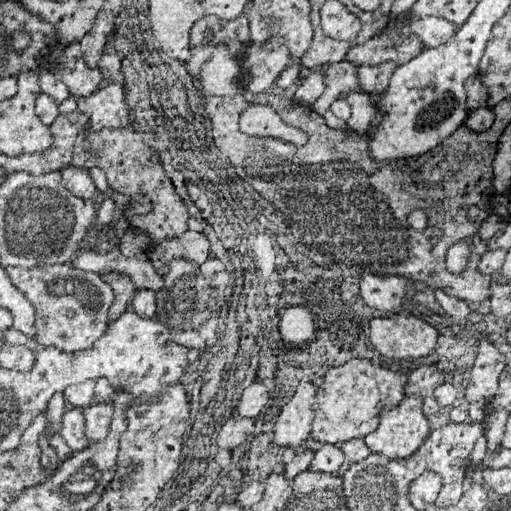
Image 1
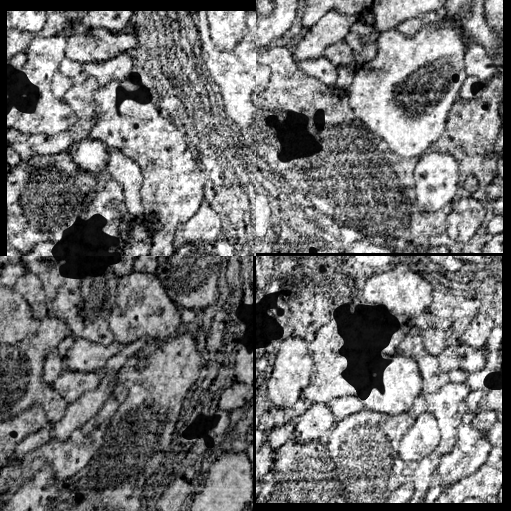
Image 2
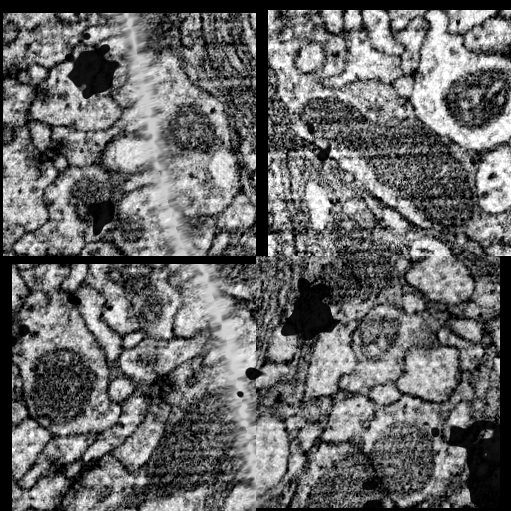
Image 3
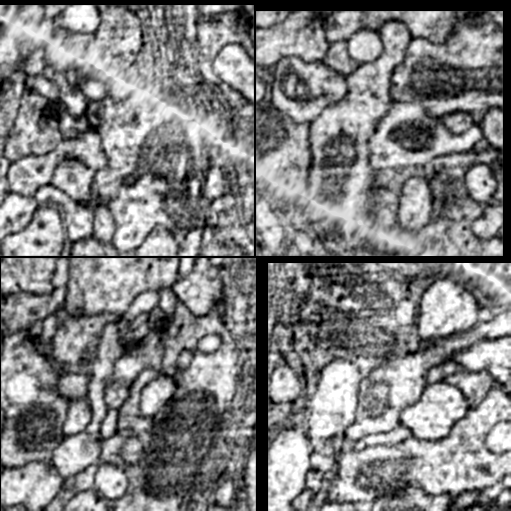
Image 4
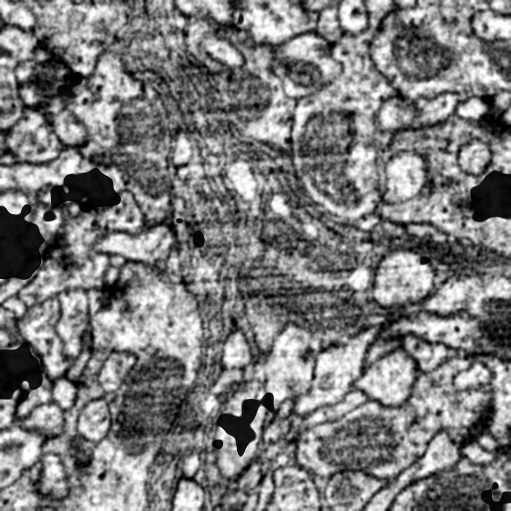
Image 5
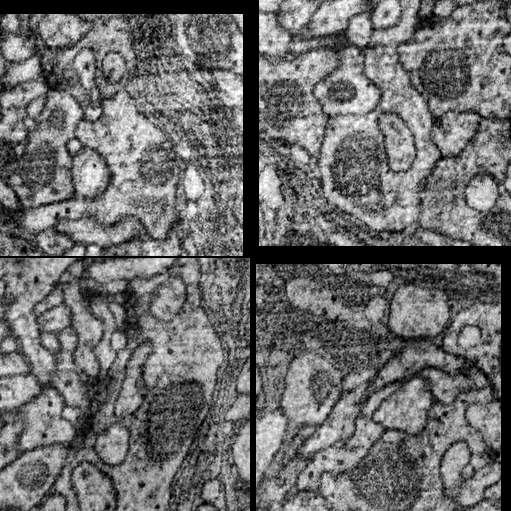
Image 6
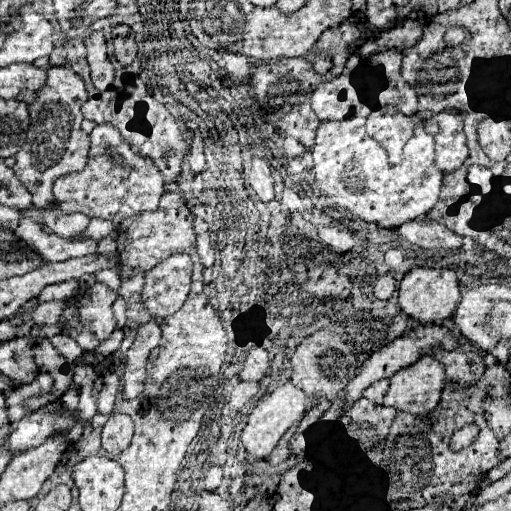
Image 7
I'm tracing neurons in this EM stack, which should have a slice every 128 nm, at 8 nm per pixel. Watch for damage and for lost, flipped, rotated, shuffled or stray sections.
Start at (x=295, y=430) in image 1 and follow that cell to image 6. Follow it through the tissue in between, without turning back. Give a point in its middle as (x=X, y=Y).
(x=310, y=390)

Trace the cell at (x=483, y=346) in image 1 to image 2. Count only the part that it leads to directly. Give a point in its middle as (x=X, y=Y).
(x=476, y=336)

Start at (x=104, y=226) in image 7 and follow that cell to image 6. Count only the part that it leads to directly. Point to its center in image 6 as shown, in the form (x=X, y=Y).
(x=31, y=267)

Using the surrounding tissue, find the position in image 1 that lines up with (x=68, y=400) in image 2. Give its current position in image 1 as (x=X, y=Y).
(x=67, y=437)

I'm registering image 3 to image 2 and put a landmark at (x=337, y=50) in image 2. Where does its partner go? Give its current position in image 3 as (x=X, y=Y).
(x=403, y=49)

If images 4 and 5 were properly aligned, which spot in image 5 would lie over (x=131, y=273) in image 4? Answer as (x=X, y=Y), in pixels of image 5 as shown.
(x=99, y=247)

